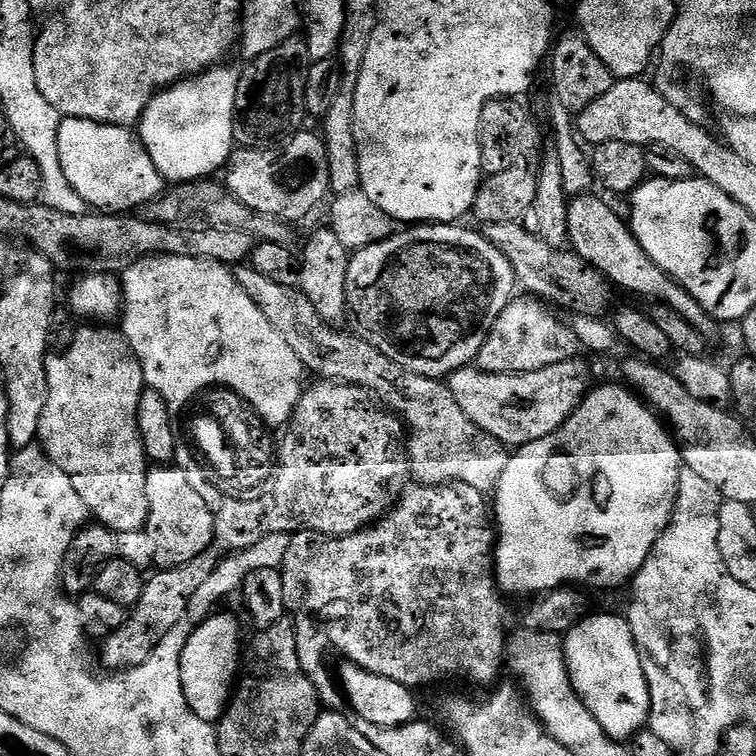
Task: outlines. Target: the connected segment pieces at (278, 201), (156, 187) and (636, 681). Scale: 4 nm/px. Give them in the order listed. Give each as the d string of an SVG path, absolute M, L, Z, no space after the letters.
M301 131L284 145L275 149L237 149L229 160L228 172L224 178L225 185L232 196L238 198L243 205L249 206L258 213L270 214L285 222L297 222L306 217L329 193L329 160L323 137Z
M66 118L61 121L58 134L58 154L62 158L62 168L66 182L78 191L80 200L107 215L128 214L159 199L166 188L166 181L153 164L144 144L128 128L116 124L99 124L97 120Z
M604 616L600 624L588 623L577 624L573 631L563 637L564 657L570 674L570 682L578 698L582 698L586 710L590 710L594 718L598 718L598 724L602 726L602 730L606 730L611 740L631 741L637 732L643 732L649 727L652 718L652 695L644 673L644 657L640 655L640 650L636 647L634 634L627 622L612 624L611 618Z

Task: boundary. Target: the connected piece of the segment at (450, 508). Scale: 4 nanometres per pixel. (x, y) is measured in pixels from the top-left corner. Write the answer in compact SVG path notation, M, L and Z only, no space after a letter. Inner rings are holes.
M440 484L436 488L425 488L423 486L409 486L404 489L404 495L397 501L396 507L388 513L382 520L376 521L375 524L367 527L362 532L356 532L353 536L341 536L339 538L320 538L312 544L314 541L313 533L310 532L298 532L291 537L289 542L289 549L286 550L286 556L284 565L282 567L282 582L284 583L284 589L286 590L286 602L288 603L287 611L290 613L291 619L296 625L296 637L298 638L298 658L304 663L305 669L312 670L312 667L319 662L324 656L324 648L337 648L338 651L344 655L345 661L361 664L367 672L373 672L378 674L382 678L394 678L394 682L402 682L402 686L411 688L413 690L421 690L427 684L436 684L439 680L448 680L451 676L468 676L468 680L472 684L488 684L492 686L501 679L500 667L505 667L506 664L506 632L504 636L504 604L502 599L502 593L496 583L496 570L494 567L494 553L496 551L496 537L498 535L495 527L493 517L490 515L490 504L486 501L485 493L474 490L474 486L466 486L465 484Z

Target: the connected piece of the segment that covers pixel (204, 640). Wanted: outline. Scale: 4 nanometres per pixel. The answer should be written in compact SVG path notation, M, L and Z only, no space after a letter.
M213 613L203 621L187 640L180 659L183 693L187 704L198 718L210 725L219 723L234 694L242 662L240 624L230 614Z

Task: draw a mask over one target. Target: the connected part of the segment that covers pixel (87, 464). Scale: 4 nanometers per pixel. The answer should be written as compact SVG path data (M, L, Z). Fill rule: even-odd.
M108 326L81 327L71 344L59 354L48 357L48 397L40 419L39 447L74 482L74 490L86 502L89 513L105 528L117 534L145 531L150 502L146 494L146 478L150 461L144 452L138 430L138 402L146 387L144 371L124 338L123 331L111 332Z

